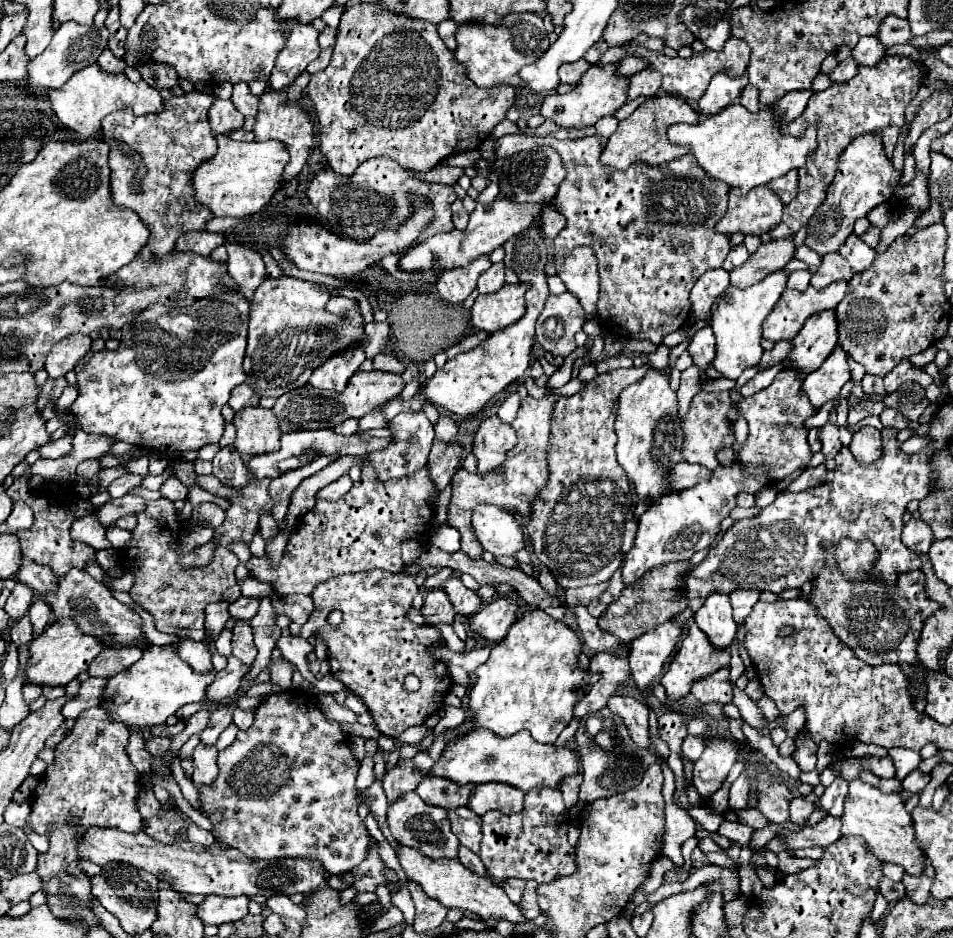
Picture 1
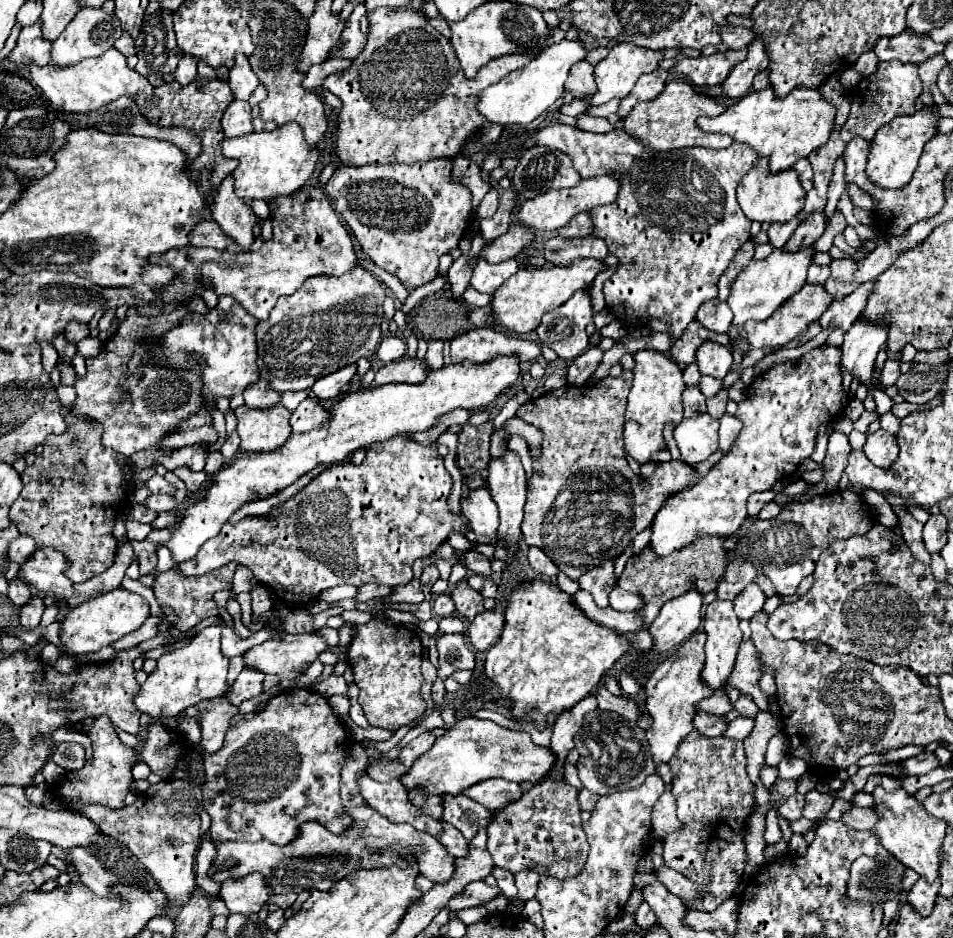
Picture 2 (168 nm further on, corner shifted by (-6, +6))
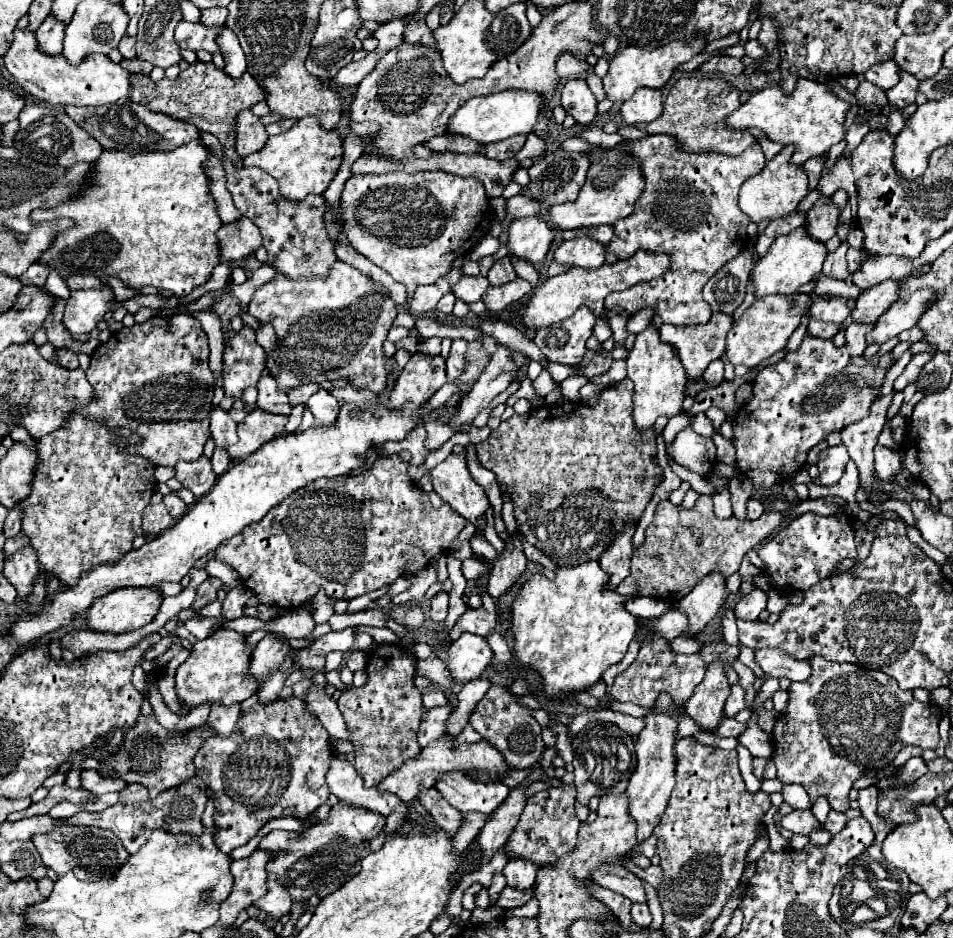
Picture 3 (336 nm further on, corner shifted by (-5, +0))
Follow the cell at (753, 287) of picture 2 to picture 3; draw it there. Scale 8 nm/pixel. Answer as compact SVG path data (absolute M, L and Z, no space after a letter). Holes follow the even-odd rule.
M803 228L777 238L771 244L769 252L753 268L751 284L753 284L755 298L763 298L763 296L771 296L771 294L783 294L783 296L797 294L803 284L811 282L813 276L817 272L821 272L825 256L827 256L825 244L811 240L807 234L803 234Z

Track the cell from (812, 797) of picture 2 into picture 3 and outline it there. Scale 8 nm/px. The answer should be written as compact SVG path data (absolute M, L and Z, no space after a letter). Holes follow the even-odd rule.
M831 810L829 816L827 816L827 820L825 820L825 824L821 824L821 828L827 830L827 832L831 832L831 834L837 834L837 832L843 830L843 824L845 822L847 822L847 816L843 812Z

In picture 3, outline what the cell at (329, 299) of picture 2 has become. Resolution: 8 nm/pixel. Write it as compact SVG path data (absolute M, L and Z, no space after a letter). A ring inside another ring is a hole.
M339 262L331 268L329 276L319 280L279 280L275 276L271 282L261 286L251 302L249 314L253 314L259 322L269 322L277 334L277 346L267 358L267 372L275 378L279 390L303 386L303 384L327 384L349 376L357 386L365 386L379 394L387 386L387 362L383 352L383 342L387 332L397 316L397 306L387 294L387 290L373 282L367 274L359 272L357 268Z

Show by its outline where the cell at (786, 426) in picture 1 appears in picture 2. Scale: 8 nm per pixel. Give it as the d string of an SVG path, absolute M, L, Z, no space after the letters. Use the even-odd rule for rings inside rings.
M818 346L804 356L796 360L786 360L784 364L772 366L762 376L756 376L754 382L746 390L746 398L738 402L736 418L742 420L742 430L738 438L734 440L732 448L718 466L710 470L696 486L690 490L678 492L666 500L666 504L660 508L652 522L652 540L650 548L660 554L668 556L674 550L680 550L694 542L702 534L716 534L716 536L732 536L742 522L746 520L746 500L754 492L764 492L774 486L774 482L782 480L786 474L794 474L798 470L798 464L804 458L810 458L816 446L818 428L822 424L834 422L840 418L840 414L846 408L848 394L842 388L842 374L840 374L840 348L836 346Z

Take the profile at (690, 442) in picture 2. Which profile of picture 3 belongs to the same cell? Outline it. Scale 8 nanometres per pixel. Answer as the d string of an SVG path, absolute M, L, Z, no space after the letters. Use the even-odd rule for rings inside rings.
M683 428L673 444L669 446L667 454L681 466L705 476L717 464L717 452L711 438L697 434L691 428Z

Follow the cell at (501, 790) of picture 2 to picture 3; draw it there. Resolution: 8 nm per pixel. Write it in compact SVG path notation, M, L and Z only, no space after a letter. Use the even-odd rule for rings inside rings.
M451 772L451 776L439 780L437 790L451 806L463 814L491 814L509 796L511 788L505 784L475 784L475 780L467 780L463 772Z

